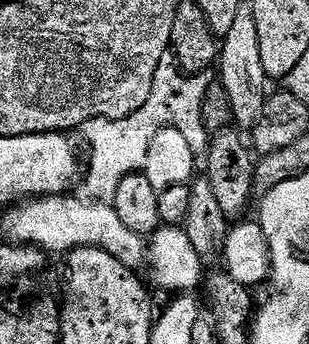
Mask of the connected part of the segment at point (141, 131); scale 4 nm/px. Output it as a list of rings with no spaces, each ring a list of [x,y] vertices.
[[[166,57],[155,73],[151,97],[147,105],[126,119],[93,119],[83,128],[85,139],[89,142],[89,172],[80,180],[80,198],[92,199],[94,203],[112,203],[119,193],[119,181],[123,177],[145,170],[147,149],[151,141],[165,127],[174,127],[189,139],[194,156],[201,157],[209,150],[210,133],[203,125],[202,105],[204,94],[210,85],[208,74],[186,75],[172,58]]]

